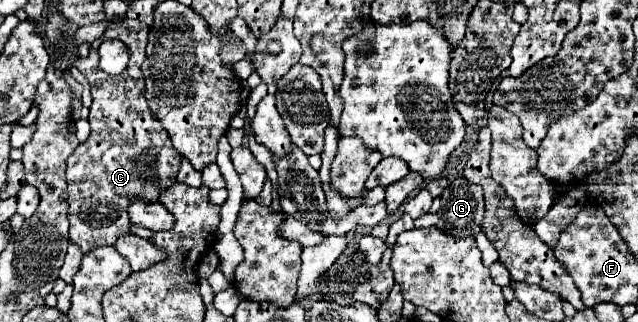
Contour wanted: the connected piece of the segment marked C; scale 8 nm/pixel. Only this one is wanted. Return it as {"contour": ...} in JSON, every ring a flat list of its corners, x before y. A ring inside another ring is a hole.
{"contour":[[123,19,115,21,109,25,109,29,99,37,97,41,91,43,91,51,87,57,77,57,75,67,87,77,91,85,91,113,89,113,89,123,91,123,91,133,87,141,79,143,79,147,71,153,67,159,67,193,69,193,69,237,71,241,83,251,89,253,97,247,103,245,115,245,115,241,127,233,131,233,131,221,127,215,127,209,131,201,141,199,143,203,155,203,159,199,159,193,175,183,181,155,173,149,171,139,167,131,163,131,163,125,151,115,147,101,143,99,143,73,141,73,141,63,145,59,145,45,147,45,147,35,149,27,141,21,135,19],[107,39,119,39,127,45,129,49,129,63,127,69,121,75,109,75,101,71,99,67,99,45]]}

